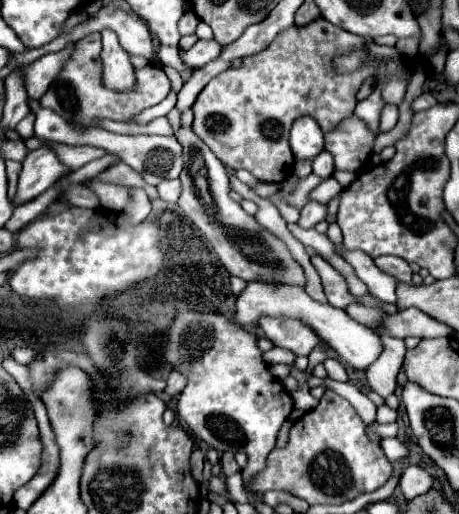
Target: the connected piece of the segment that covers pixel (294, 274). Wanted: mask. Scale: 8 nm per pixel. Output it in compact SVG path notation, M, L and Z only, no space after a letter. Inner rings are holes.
M178 128L176 138L184 148L184 170L180 174L182 194L178 206L204 232L224 268L246 282L262 278L280 284L306 286L304 270L292 258L288 246L268 228L258 224L254 216L246 214L242 206L230 198L226 168L212 154L212 150L200 138L196 138L196 134L190 128Z

